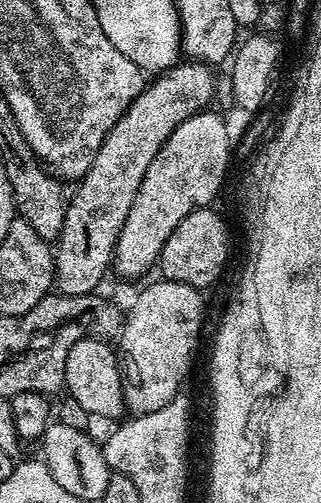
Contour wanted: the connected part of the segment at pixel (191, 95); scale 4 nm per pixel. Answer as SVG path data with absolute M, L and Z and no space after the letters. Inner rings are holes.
M179 62L167 72L155 75L126 108L116 126L112 126L100 150L94 152L90 169L77 181L74 196L72 192L69 197L64 226L56 237L54 282L61 295L91 295L105 278L118 235L128 218L128 210L132 210L136 190L140 190L140 182L144 182L144 174L152 166L152 158L156 158L180 122L209 105L206 103L214 96L214 72L209 64Z

